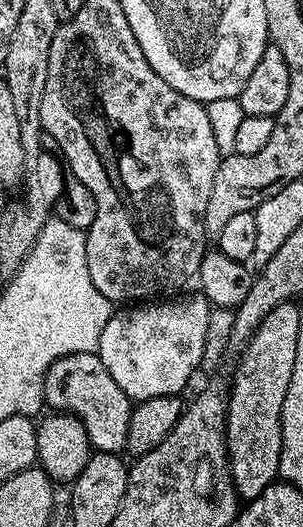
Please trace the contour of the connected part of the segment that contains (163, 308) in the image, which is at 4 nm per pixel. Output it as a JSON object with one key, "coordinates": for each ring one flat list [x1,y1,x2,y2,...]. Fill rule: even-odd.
{"coordinates":[[203,294,188,295,185,299,168,297,165,303,160,301,144,301,139,305,124,305,113,310,110,321,106,321,106,329,102,329,102,337,98,354,102,365,118,381,118,389,126,393,133,401,149,399,150,397,166,397,180,395,183,387,192,379,192,374,200,367,202,345,206,341,206,321,210,304]]}

